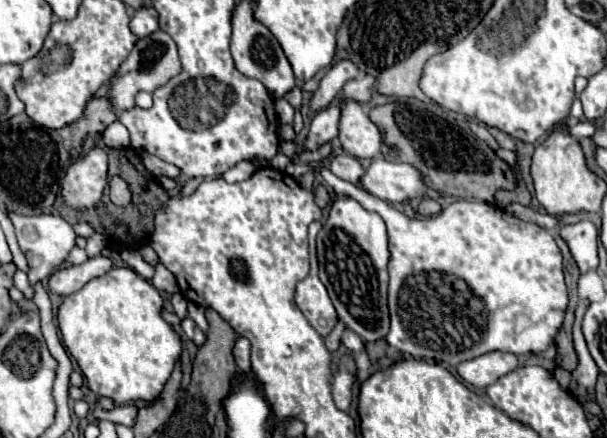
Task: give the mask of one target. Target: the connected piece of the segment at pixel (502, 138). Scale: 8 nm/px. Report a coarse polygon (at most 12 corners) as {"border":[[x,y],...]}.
{"border":[[488,128],[502,148],[518,154],[516,142],[502,130]]}

